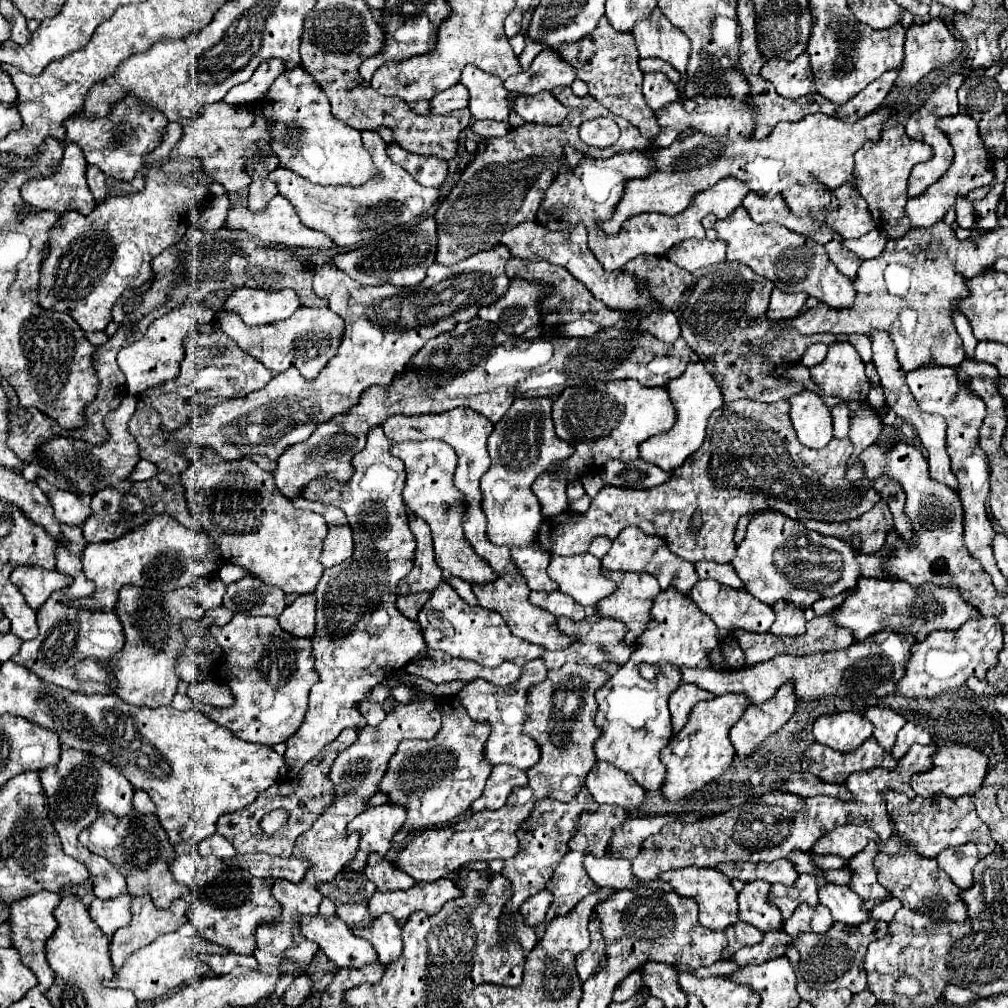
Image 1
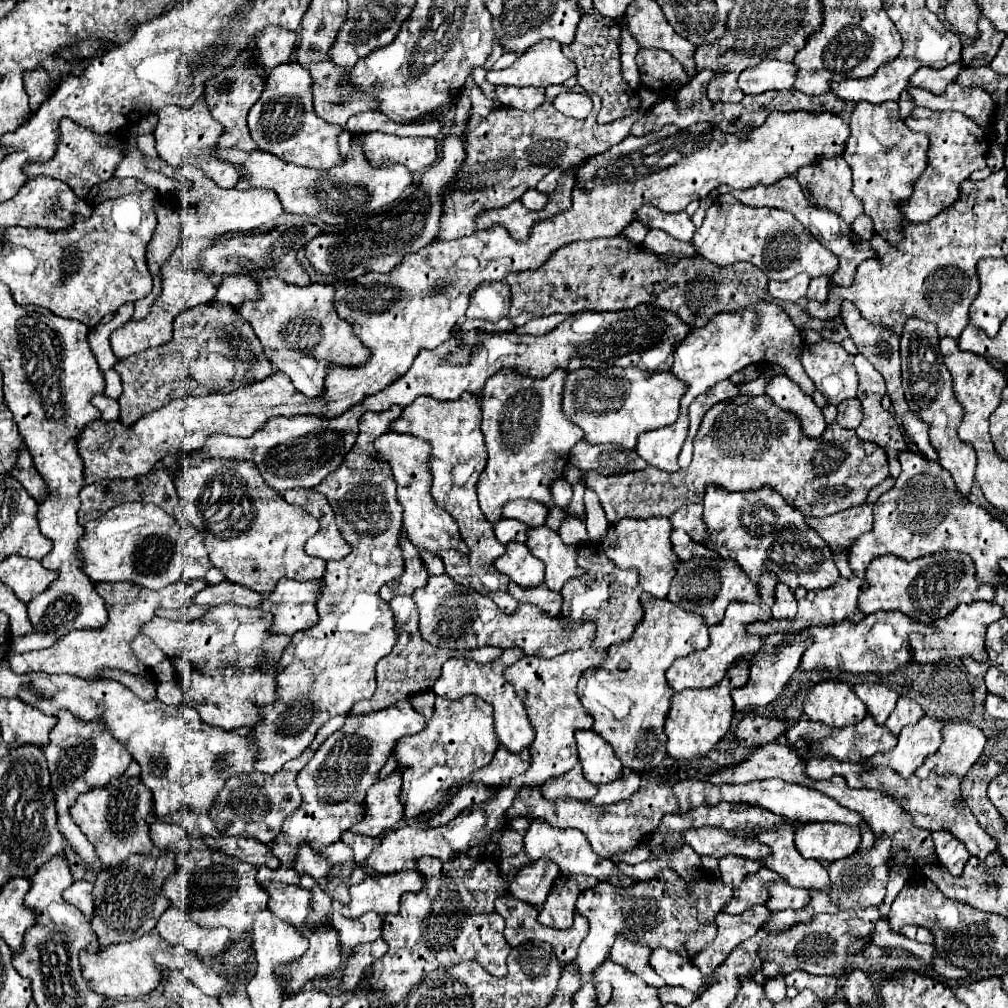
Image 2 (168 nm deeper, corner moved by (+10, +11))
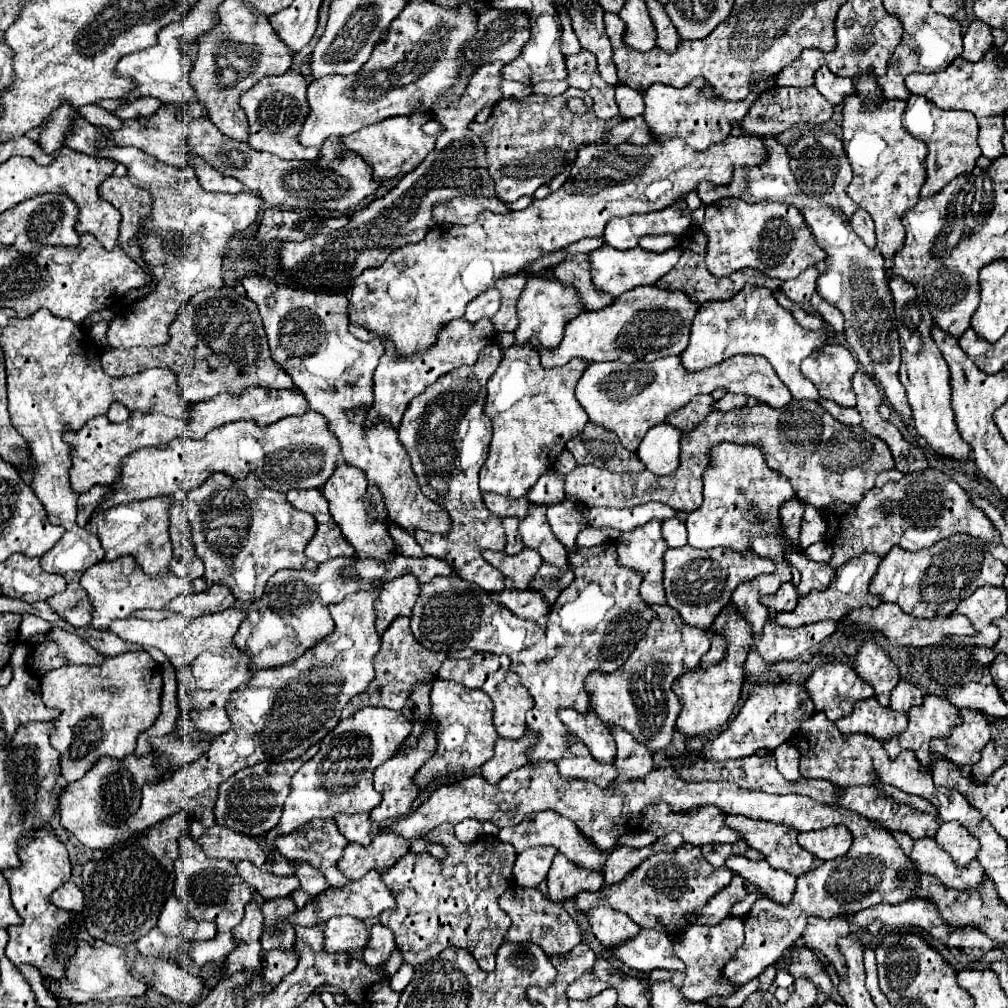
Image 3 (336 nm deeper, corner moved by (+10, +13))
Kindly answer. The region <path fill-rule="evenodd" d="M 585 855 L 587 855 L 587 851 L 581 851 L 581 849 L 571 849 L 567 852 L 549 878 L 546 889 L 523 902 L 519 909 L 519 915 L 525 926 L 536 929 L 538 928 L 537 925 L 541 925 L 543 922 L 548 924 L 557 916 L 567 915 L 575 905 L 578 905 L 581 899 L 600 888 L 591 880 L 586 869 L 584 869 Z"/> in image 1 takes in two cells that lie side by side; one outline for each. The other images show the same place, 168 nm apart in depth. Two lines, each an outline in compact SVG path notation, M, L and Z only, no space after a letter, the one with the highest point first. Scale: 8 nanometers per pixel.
M571 849L571 851L565 854L563 860L559 862L558 867L553 871L551 878L547 882L546 888L551 892L554 897L553 903L549 906L547 914L545 916L545 923L555 920L557 916L565 916L571 912L571 909L578 905L579 901L587 895L596 892L598 887L591 877L588 876L586 869L584 869L584 858L587 855L587 851L581 851L581 849Z
M546 889L540 893L536 893L534 897L530 897L527 901L523 902L520 906L519 915L521 916L522 923L527 927L538 928L545 922L545 916L554 897L551 892Z

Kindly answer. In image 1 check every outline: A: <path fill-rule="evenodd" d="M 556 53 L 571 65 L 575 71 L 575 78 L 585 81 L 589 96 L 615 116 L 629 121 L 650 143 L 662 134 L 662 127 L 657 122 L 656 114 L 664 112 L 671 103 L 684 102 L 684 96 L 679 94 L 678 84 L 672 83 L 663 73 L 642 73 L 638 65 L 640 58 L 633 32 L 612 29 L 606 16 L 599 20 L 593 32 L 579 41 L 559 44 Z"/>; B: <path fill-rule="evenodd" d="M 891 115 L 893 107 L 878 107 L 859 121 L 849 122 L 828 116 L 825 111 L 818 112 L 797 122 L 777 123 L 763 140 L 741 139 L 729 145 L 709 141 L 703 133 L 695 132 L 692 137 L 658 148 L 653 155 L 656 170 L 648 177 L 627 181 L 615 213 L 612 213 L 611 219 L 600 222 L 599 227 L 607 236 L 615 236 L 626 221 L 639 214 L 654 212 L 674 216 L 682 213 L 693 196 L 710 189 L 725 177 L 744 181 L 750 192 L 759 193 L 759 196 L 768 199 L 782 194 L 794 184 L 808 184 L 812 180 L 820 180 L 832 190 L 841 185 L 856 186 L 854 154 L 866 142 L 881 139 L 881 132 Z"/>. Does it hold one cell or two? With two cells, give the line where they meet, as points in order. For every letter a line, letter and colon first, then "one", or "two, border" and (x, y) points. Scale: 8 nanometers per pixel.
A: two, border (644, 74), (641, 81), (641, 93), (645, 103), (656, 113)
B: one

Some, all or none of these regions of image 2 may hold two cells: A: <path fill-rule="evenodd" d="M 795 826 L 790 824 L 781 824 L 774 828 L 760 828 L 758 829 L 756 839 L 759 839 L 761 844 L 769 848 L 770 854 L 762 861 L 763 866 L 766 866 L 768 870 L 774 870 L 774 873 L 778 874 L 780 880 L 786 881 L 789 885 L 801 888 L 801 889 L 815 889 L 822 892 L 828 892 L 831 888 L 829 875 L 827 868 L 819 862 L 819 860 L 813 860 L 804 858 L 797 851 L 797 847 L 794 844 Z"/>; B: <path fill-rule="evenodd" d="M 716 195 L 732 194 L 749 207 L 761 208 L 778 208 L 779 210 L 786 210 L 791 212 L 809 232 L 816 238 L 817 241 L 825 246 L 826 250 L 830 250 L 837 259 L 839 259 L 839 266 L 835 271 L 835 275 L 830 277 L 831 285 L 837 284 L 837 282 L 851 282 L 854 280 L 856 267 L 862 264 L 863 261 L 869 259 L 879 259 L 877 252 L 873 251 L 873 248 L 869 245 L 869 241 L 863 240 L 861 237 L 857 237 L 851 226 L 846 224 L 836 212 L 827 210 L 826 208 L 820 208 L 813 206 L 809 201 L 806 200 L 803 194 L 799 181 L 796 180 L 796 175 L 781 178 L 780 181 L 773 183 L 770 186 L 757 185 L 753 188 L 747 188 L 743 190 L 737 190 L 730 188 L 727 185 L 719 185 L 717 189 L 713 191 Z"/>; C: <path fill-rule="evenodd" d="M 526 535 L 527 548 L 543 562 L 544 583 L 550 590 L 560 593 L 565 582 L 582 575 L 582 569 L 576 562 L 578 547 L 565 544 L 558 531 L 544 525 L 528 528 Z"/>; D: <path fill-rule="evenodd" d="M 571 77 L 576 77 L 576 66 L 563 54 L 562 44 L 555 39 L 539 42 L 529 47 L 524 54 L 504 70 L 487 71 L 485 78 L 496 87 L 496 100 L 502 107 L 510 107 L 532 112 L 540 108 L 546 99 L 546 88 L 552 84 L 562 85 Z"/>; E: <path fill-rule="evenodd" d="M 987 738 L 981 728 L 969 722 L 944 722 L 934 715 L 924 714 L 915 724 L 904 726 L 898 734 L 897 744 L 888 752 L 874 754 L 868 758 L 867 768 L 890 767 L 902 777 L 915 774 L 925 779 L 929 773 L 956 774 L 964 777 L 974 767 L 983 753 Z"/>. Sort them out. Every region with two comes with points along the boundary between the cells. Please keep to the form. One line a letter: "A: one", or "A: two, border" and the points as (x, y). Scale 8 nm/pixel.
A: one
B: one
C: one
D: two, border (496, 87), (499, 84), (508, 84), (540, 86), (545, 89)
E: two, border (946, 722), (941, 731), (941, 743), (914, 770), (914, 773)

